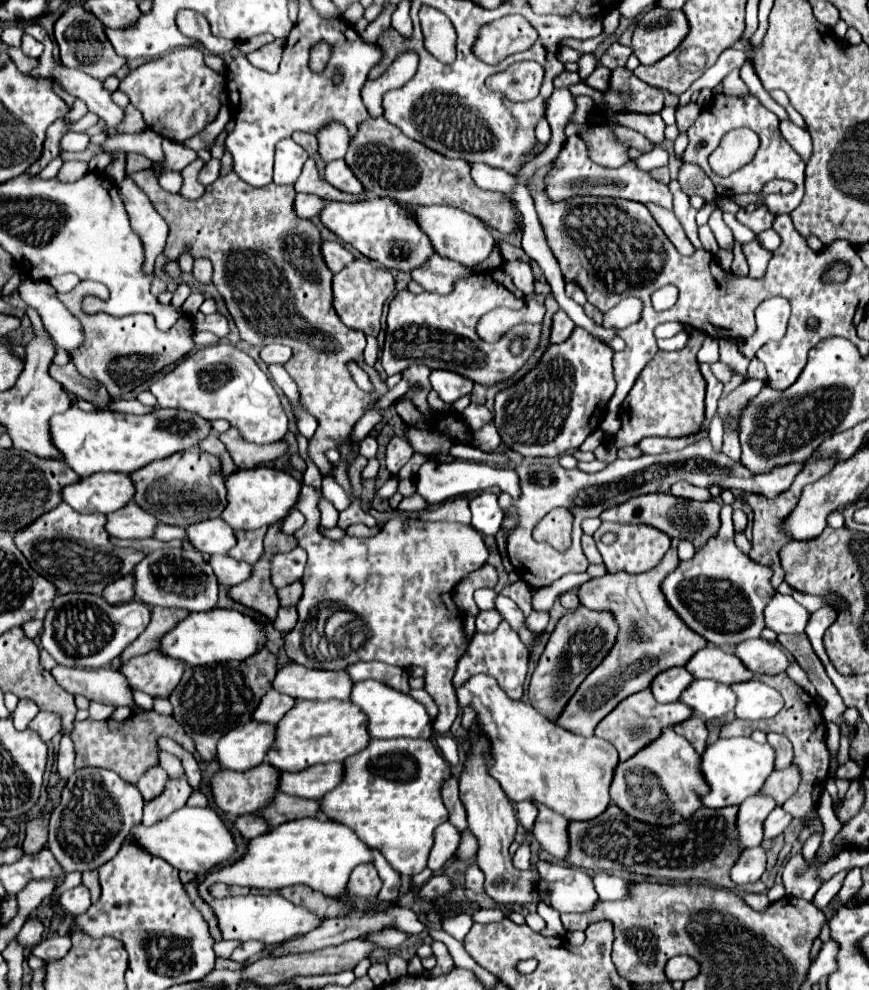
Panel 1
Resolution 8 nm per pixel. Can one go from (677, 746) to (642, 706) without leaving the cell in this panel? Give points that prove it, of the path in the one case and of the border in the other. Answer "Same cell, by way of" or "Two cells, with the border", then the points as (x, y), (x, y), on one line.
Two cells, with the border (619, 762), (627, 761), (630, 757), (644, 749), (644, 747), (653, 743), (660, 737), (664, 729), (674, 728)

